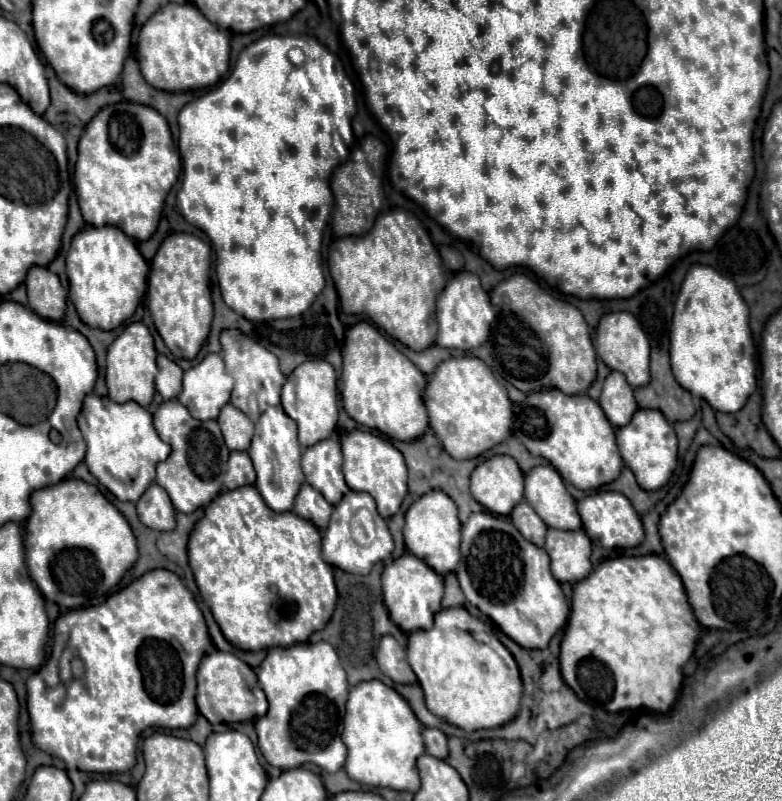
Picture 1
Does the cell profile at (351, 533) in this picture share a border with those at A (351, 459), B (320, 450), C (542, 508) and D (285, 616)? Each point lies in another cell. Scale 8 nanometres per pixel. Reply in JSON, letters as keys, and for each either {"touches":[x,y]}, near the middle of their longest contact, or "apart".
{"A":{"touches":[372,498]},"B":{"touches":[342,497]},"C":"apart","D":{"touches":[321,554]}}

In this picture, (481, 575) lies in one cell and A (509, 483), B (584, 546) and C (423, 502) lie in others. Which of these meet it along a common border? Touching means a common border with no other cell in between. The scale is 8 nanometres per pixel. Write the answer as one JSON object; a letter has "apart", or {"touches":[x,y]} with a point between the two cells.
{"A":{"touches":[496,514]},"B":{"touches":[550,565]},"C":{"touches":[460,548]}}

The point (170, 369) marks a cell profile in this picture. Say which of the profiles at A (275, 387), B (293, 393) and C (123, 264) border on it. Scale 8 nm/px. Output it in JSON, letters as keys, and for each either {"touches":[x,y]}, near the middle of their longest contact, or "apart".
{"A":"apart","B":"apart","C":"apart"}

